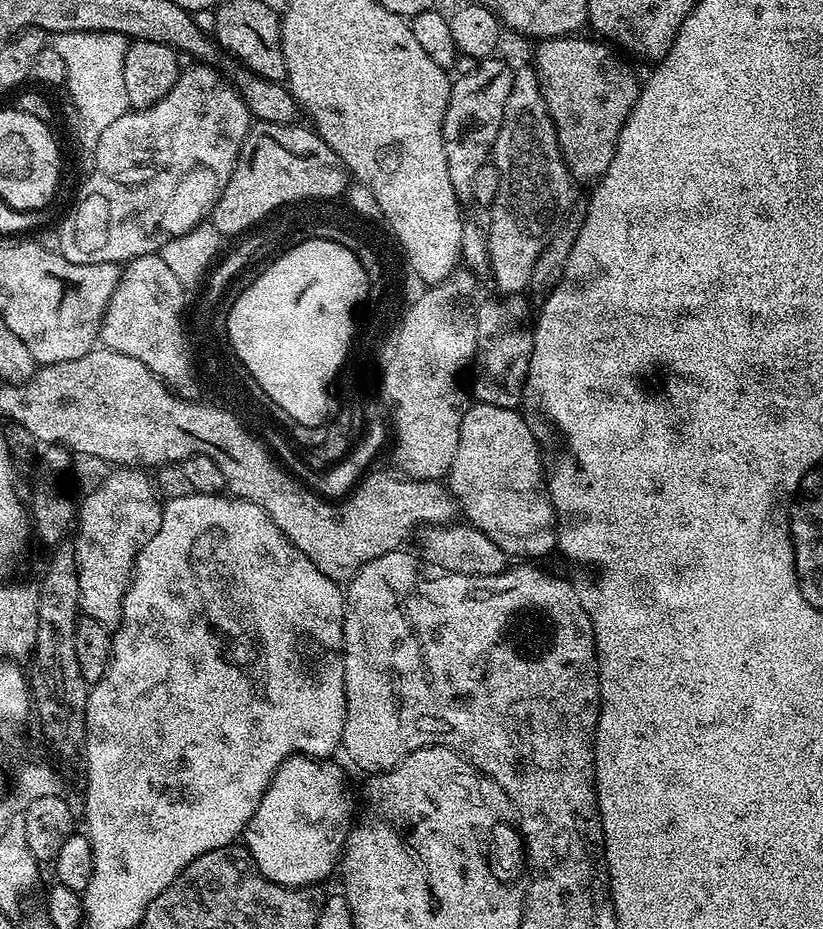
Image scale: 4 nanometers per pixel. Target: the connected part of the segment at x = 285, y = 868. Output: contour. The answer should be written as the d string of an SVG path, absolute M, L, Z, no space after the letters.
M301 755L283 760L262 794L254 814L248 819L248 827L242 833L243 843L260 873L275 884L285 884L288 888L320 884L334 872L341 859L344 842L354 824L354 804L348 801L348 784L344 781L343 770L336 764L328 763L332 762Z

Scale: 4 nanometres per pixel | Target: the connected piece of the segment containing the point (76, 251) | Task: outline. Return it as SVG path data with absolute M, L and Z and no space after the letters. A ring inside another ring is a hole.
M193 63L193 68L185 67L180 77L174 82L172 89L158 102L154 102L148 108L138 108L124 112L102 134L98 137L96 147L96 168L83 177L84 185L76 196L76 205L64 216L64 221L58 224L60 231L61 256L66 257L75 264L97 264L98 262L110 262L111 264L123 265L125 262L134 259L136 256L150 256L159 253L164 244L186 235L197 226L203 225L209 219L212 207L218 202L230 174L236 169L236 161L240 159L240 148L244 145L244 139L248 137L248 129L254 123L254 117L248 111L246 102L236 91L231 83L228 84L215 72L208 68L207 63Z

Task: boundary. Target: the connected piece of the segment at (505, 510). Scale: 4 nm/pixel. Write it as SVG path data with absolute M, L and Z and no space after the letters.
M476 402L465 411L458 430L458 450L454 454L454 462L448 471L446 483L452 489L452 496L463 519L473 528L482 530L482 534L486 534L490 542L502 546L508 557L519 558L524 562L536 562L539 561L539 556L548 556L557 551L556 511L552 499L548 496L542 448L532 432L532 425L516 408Z

